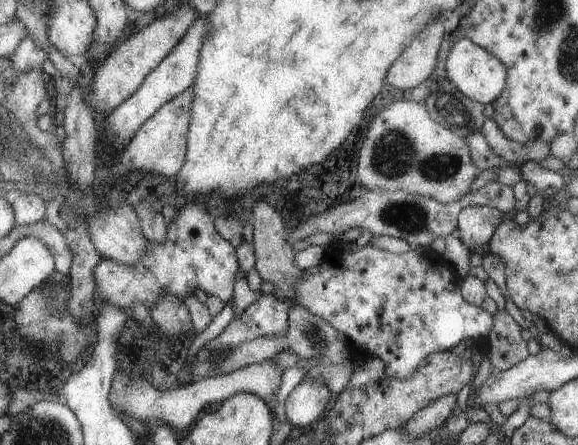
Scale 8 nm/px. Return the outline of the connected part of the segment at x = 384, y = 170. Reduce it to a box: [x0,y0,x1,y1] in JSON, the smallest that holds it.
[357,101,481,205]

